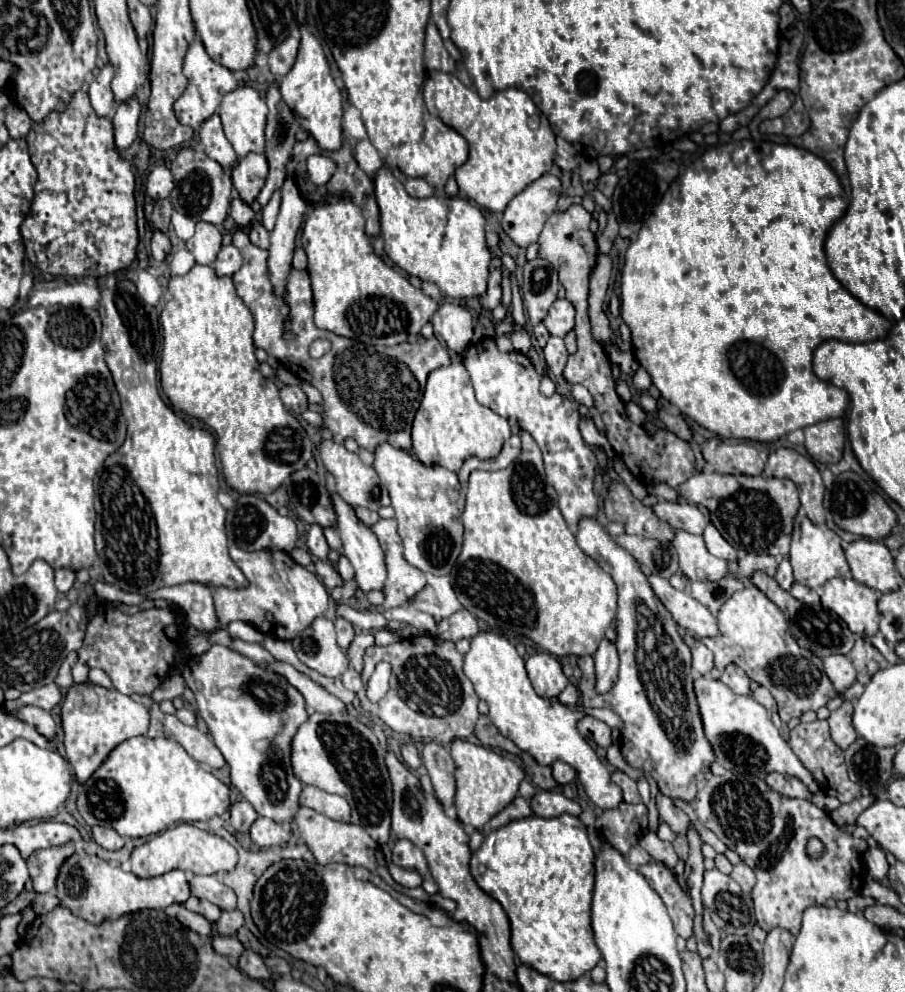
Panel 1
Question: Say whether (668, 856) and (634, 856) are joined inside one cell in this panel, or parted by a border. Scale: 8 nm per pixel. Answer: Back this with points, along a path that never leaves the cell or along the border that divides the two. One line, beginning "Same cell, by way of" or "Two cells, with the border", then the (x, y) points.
Two cells, with the border (638, 844), (641, 847), (643, 847), (643, 849), (645, 849), (647, 853), (649, 853), (649, 855), (652, 857), (652, 860)

